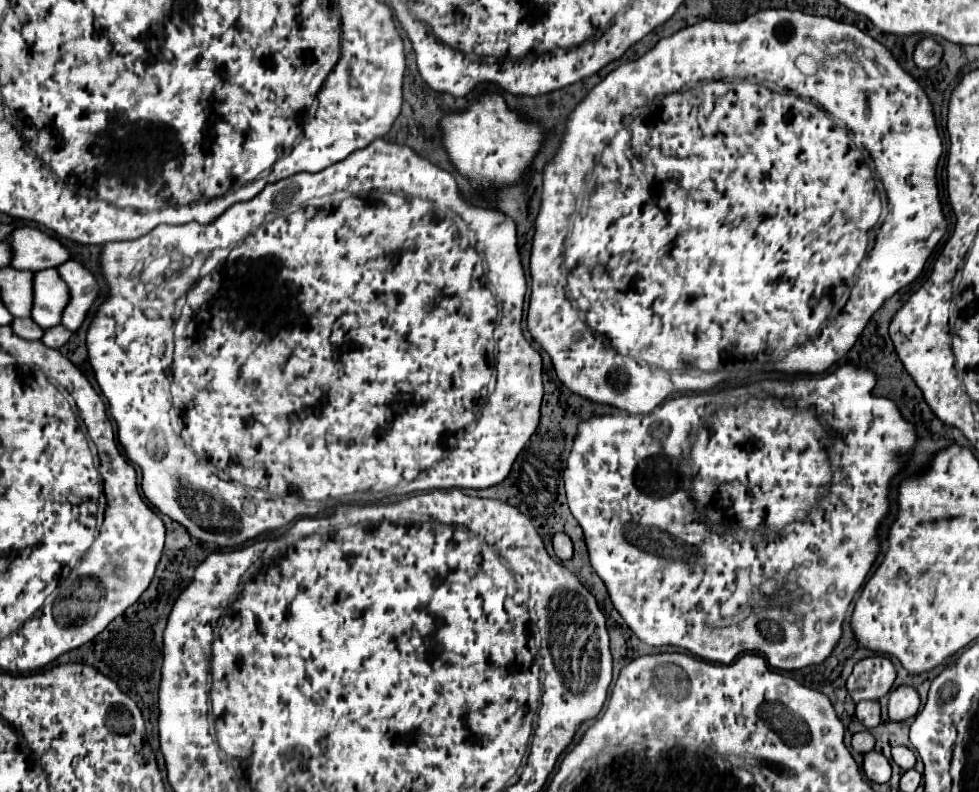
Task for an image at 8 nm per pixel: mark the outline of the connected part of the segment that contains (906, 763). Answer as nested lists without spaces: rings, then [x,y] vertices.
[[[894,747],[892,749],[892,759],[894,759],[894,763],[898,767],[902,767],[906,771],[912,769],[914,763],[916,763],[916,755],[914,755],[914,751],[910,747]]]

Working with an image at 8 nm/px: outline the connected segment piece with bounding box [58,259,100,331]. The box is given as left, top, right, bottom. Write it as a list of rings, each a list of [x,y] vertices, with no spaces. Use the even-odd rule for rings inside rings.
[[[70,259],[58,267],[62,279],[70,287],[70,303],[62,313],[62,325],[68,327],[70,331],[78,331],[100,295],[100,285],[92,277],[92,273],[78,261]]]

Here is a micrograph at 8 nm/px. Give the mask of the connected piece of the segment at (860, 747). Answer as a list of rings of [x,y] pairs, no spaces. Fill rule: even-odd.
[[[860,731],[852,735],[852,747],[858,753],[868,753],[874,749],[874,737],[870,735],[870,731]]]

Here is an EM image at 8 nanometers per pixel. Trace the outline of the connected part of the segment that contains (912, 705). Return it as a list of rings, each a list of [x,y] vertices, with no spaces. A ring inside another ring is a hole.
[[[900,685],[890,693],[888,715],[892,721],[904,721],[918,713],[920,695],[912,685]]]

